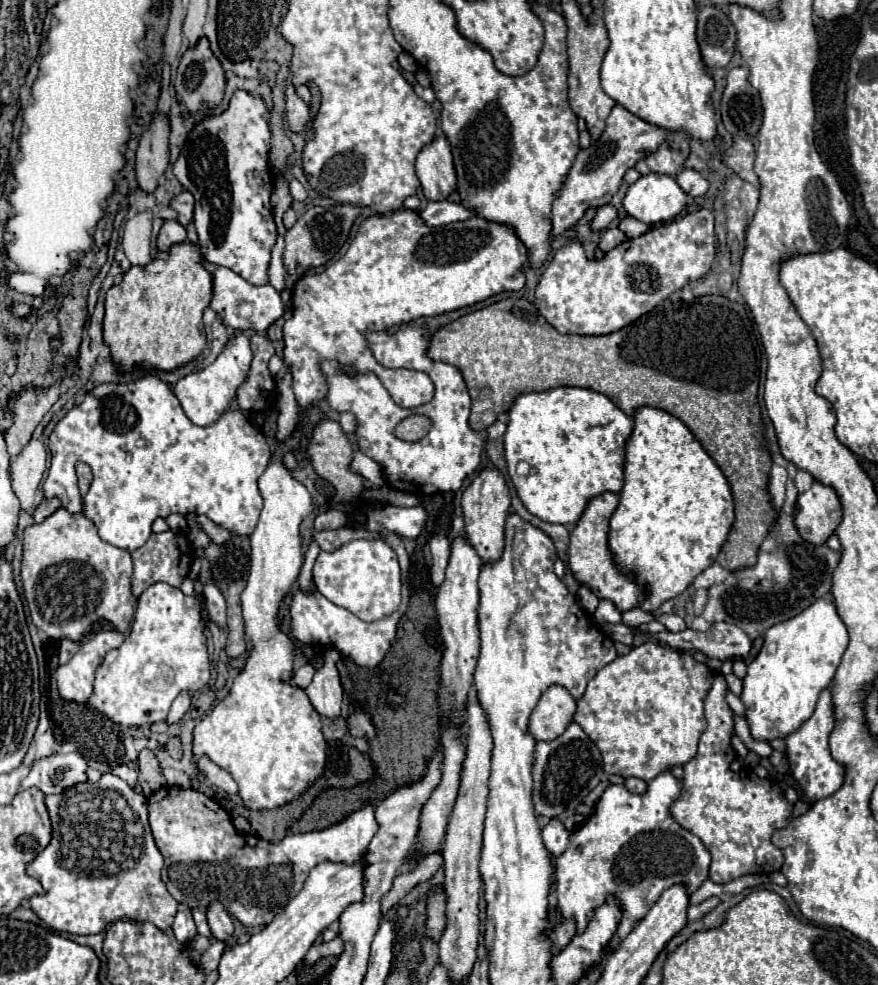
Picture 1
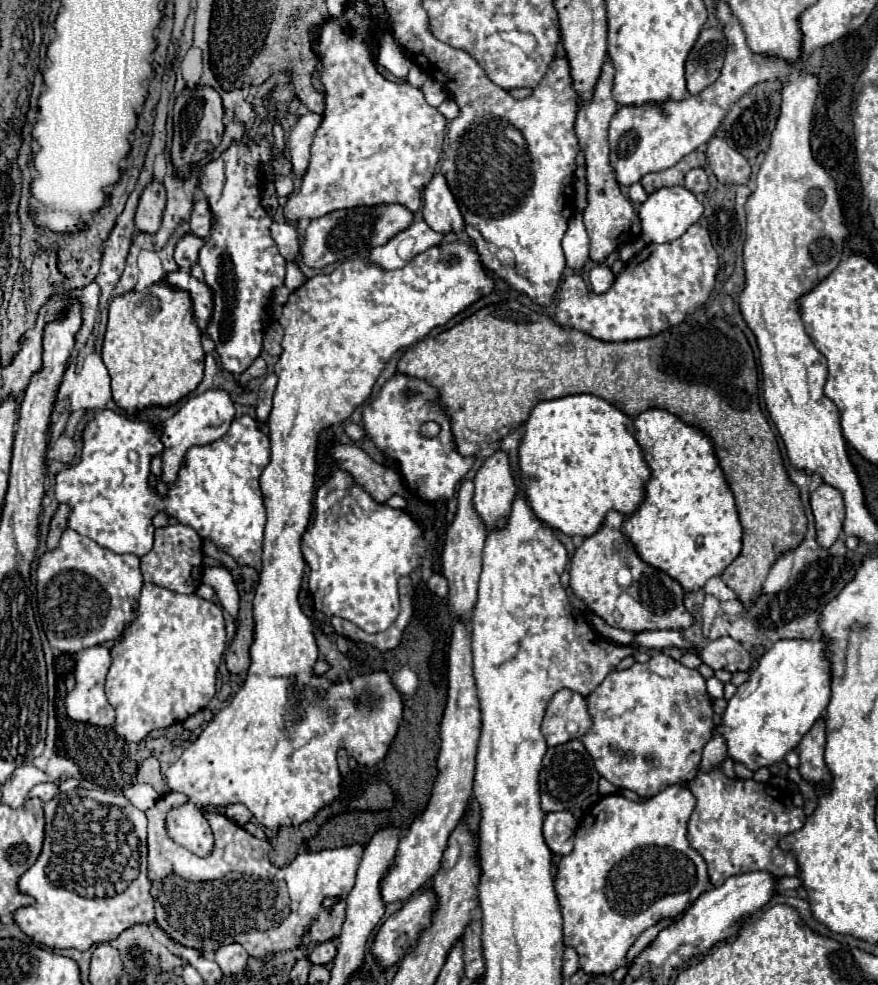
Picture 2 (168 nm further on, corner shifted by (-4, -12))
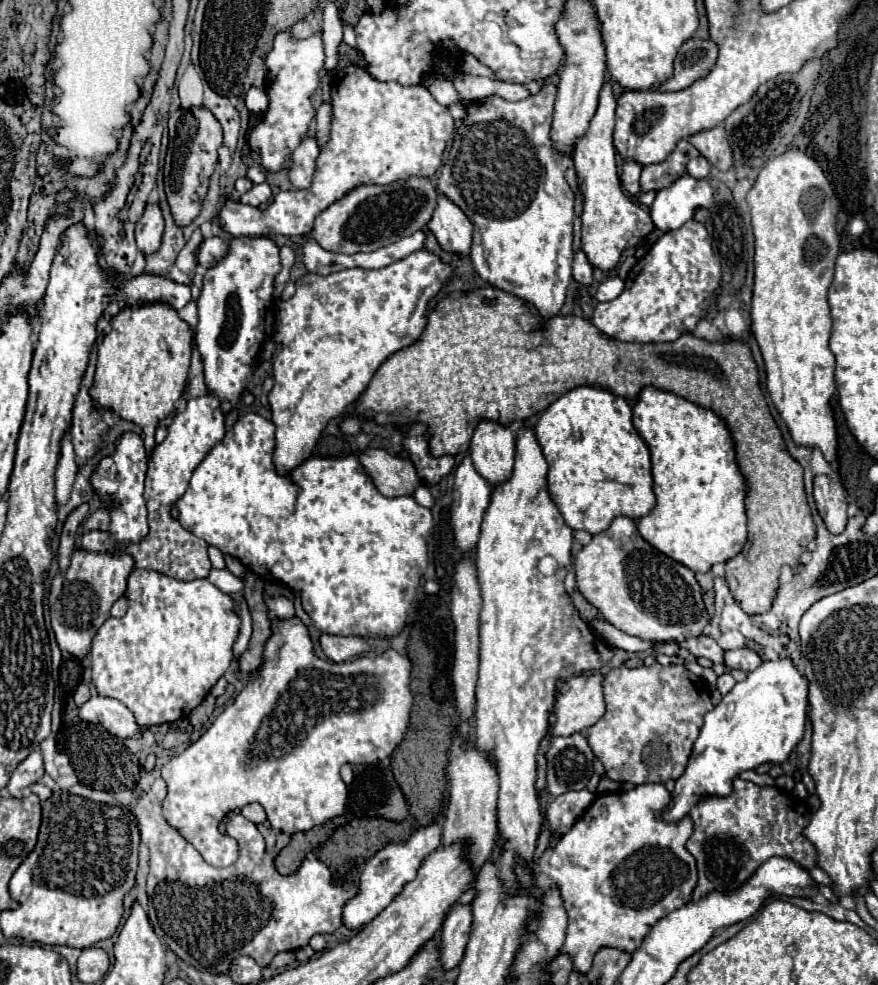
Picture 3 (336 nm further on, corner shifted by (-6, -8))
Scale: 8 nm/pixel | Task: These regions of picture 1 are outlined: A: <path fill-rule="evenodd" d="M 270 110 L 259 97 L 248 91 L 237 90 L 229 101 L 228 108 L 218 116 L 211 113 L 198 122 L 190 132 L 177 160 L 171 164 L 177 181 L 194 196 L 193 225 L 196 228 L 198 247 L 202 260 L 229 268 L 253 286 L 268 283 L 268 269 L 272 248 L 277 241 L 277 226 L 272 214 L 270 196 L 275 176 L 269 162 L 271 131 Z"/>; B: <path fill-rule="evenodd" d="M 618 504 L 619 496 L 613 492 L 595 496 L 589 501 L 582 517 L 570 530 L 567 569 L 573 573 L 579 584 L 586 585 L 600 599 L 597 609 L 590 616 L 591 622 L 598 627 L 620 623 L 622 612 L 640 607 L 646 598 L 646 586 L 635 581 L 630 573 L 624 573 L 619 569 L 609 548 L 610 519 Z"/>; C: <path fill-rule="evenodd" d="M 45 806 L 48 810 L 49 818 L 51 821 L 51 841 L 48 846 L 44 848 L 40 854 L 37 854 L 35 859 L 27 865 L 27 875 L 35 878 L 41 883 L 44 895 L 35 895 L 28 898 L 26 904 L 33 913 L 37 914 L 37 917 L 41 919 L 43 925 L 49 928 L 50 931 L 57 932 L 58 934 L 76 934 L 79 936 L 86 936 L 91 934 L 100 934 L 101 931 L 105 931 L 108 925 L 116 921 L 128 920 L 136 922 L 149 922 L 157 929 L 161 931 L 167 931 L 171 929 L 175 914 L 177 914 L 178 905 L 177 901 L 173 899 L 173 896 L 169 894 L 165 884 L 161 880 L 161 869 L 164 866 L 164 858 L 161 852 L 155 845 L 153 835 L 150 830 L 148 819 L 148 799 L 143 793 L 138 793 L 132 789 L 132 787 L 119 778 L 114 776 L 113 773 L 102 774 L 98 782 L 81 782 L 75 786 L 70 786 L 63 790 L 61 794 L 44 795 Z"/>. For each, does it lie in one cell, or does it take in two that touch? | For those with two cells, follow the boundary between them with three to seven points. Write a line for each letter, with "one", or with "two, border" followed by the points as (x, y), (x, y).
A: one
B: two, border (600, 600), (608, 599), (621, 613)
C: one

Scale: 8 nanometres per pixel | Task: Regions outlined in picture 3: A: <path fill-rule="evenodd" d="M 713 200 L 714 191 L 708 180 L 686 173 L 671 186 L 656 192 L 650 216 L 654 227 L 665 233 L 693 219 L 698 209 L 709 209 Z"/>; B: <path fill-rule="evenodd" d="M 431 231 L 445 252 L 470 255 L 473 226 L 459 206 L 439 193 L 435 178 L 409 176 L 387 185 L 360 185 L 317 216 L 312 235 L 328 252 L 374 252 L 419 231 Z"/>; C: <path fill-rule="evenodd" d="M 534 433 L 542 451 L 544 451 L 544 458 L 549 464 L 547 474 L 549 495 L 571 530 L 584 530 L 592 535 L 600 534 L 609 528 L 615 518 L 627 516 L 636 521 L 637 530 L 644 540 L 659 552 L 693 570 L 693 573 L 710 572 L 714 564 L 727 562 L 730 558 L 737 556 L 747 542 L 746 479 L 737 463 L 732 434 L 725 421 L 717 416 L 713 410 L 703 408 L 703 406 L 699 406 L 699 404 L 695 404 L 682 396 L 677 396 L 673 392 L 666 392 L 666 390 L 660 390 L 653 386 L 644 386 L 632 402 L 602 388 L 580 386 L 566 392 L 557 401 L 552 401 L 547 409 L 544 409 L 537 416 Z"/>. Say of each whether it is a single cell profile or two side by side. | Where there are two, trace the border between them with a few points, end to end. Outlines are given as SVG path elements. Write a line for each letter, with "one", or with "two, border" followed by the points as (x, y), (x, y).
A: one
B: two, border (439, 193), (433, 213), (425, 226), (427, 229)
C: two, border (631, 402), (632, 426), (648, 448), (652, 490), (655, 499), (653, 507), (636, 521)

